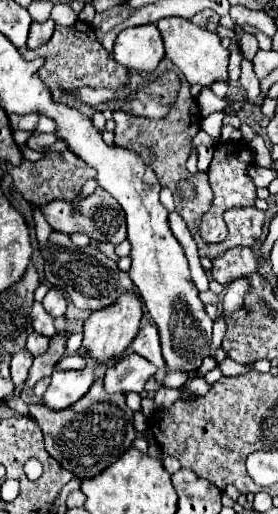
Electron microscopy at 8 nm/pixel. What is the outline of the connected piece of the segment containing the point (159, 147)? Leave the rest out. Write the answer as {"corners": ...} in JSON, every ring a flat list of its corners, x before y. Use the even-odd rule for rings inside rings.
{"corners":[[181,76,181,92,177,96,177,102,173,104,171,112,161,120,145,120,145,118,137,118,137,116,133,116,129,112,117,110,115,112,115,124,117,124,117,128,115,128,115,144,123,146,123,148,133,148,143,158,143,162,153,168,153,172,159,178,161,186,167,186,173,192,175,192,179,180,193,180,197,184,197,198,193,202,187,202,187,208,185,208,187,216,183,216,183,218,189,220,189,224,187,224,189,230,193,234,197,234,201,216,211,206,213,192,211,192,211,186,209,186,209,180,207,180,207,172,189,174,189,170,185,166,185,162,187,162,187,158,191,154,191,140,199,132,199,120,201,120,197,100,191,96,189,88,191,88,191,84],[151,154,155,154,155,158,151,158],[189,216,195,216,195,220,191,220]]}

